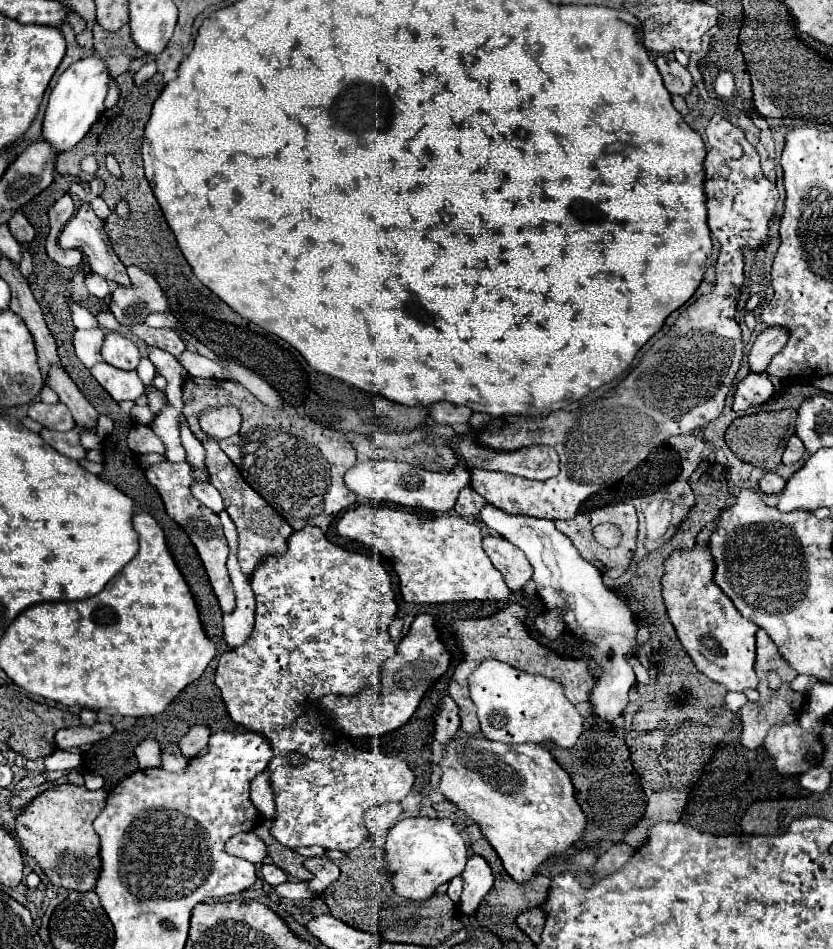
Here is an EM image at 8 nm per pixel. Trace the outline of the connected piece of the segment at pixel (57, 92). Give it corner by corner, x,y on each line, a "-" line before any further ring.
89,55
73,65
59,77
55,89
49,95
47,111
45,111
45,121
43,121
43,137
49,141
59,153
75,147
91,129
91,125
97,121
97,117
105,111
105,97
109,91
111,75
107,69
107,63
97,57

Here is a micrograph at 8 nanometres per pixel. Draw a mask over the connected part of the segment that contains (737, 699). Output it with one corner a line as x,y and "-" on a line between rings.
727,693
725,695
725,709
733,711
733,713
739,713
739,709
747,703
747,697
743,693

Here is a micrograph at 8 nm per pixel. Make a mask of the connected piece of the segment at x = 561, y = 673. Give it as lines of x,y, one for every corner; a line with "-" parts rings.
511,603
505,609
483,617
483,619
465,619
465,621
453,621
449,623
445,629
451,633
451,637
455,639
455,643
459,645
463,657
459,661
459,665
455,667
455,673
451,677
449,683
449,695
455,699
455,703
459,705
459,717
461,717
461,729
469,735
481,733
479,729
479,721
477,721
477,713
475,713
475,705
469,697
469,689
467,689
467,677
469,673
483,661
483,659
499,659
503,663
509,663
517,669
529,671
529,673
539,673
545,677
551,677
555,681
559,681
565,687
565,695
567,699
571,699
575,705
589,701
589,693
595,687
595,675
591,673
589,665
585,659
569,659
569,657
561,657
555,651
551,651
549,647
541,645
527,629
525,625
527,619
527,607
523,607
521,603

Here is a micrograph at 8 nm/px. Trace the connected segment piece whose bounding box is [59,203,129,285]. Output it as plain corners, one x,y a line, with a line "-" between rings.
83,203
75,217
65,225
59,245
63,249
79,249
87,257
91,271
103,279
129,285
125,267
113,253
107,233
103,231
103,221
93,213
89,203

